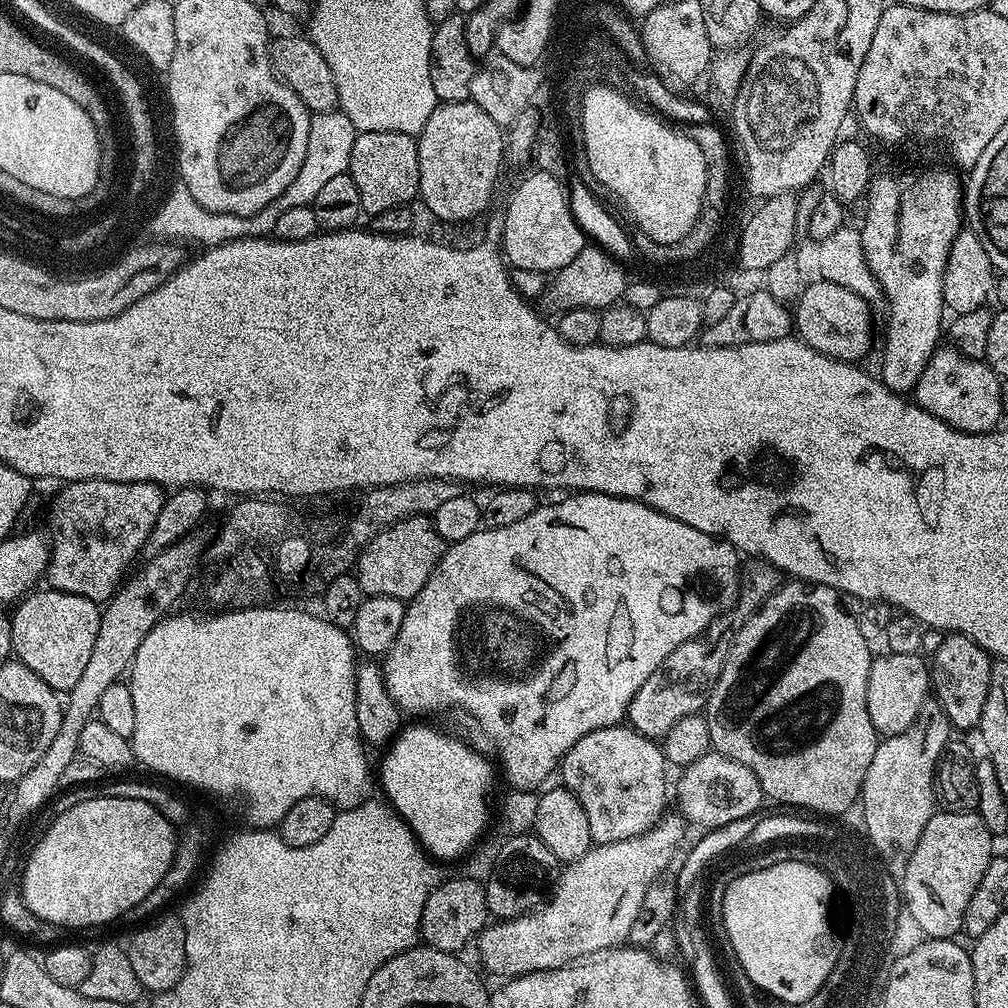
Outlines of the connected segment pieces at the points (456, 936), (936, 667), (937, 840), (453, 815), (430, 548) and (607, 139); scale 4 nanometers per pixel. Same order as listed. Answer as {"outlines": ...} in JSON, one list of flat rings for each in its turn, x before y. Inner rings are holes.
{"outlines":[[[456,876,453,880,441,879,436,889,426,898,426,906,420,919,419,939,434,950,463,953,468,943,479,937,482,929,489,923,490,913,486,906,483,883,472,876]],[[959,634,945,635,930,664,930,688,953,729,975,729,979,725,982,706,986,706,986,690,990,690,992,662,993,657,970,638]],[[937,811,926,822,926,830,918,842,907,853,908,865,904,868,902,880,902,904,912,915,912,920,933,940,946,940,955,937,963,929,966,906,986,874,986,866,994,858,992,852,994,834,984,825,975,811]],[[412,722,412,725,405,727,400,735,387,745,386,751,383,753,384,761,380,764,380,776,378,772,378,784,384,787,383,795,386,797,387,803,391,804,396,809,404,821,406,821,412,832,416,835,420,842,421,848,428,853,429,857,435,858,437,861,445,862,444,860,456,860,459,856,464,856,476,844,476,839,484,832,484,827,488,824,488,791,492,788,492,768,494,772,494,764,487,760,480,752,475,752,468,744,463,744,456,736,451,736,448,732,443,732,440,728,431,728,431,723,428,722]],[[427,515,411,516,398,521,397,524,391,524,389,528,384,528,359,549,360,557,356,560,354,575,365,596,389,596,407,602,420,593,422,586,426,586,437,562,444,557,445,547,446,541,436,533,436,528]],[[604,82,584,88,578,116,580,128,584,131,584,159,590,164,595,177,618,196,635,227,642,229,650,239,660,244,678,242,694,226,699,212,706,205,706,163,696,142,691,141,684,130]]]}

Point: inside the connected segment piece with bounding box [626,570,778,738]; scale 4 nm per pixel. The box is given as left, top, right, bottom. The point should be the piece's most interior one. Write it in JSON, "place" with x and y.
{"place":[680,687]}

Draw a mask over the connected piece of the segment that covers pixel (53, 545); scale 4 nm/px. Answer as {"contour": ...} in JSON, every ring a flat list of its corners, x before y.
{"contour":[[73,480,61,488,64,489,53,498,48,512,56,533,50,536,47,583,52,583,49,585,57,592,107,602,125,579,124,571,132,559,141,555,164,504,165,489,150,482,127,484,109,480]]}

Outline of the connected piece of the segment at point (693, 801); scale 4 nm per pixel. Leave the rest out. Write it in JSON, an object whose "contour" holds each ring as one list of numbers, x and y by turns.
{"contour":[[709,750,702,758,683,765,681,772,680,781,674,784,674,800,680,803,679,815,689,825,701,824,704,830,721,828,738,818,756,816,760,803,765,803,758,778,742,762,734,762,721,752]]}

